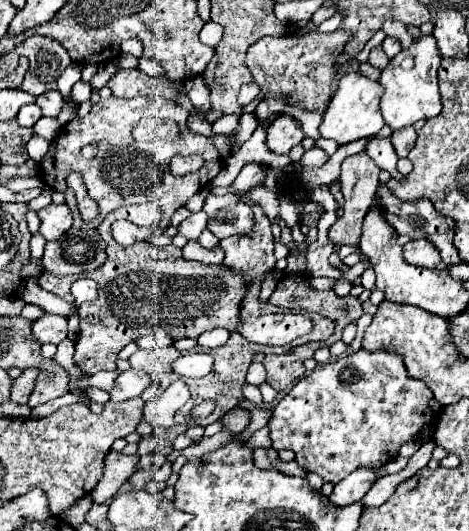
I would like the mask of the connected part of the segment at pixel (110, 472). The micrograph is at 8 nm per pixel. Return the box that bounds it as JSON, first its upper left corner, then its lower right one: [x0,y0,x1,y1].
[90,452,138,504]

